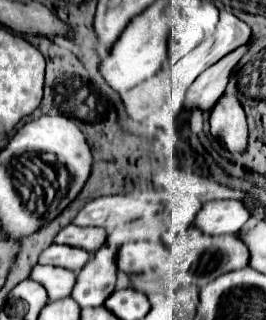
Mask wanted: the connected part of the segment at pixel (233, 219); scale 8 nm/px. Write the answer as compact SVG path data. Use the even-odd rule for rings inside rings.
M212 200L202 204L194 226L208 236L236 234L248 222L250 212L240 200Z

